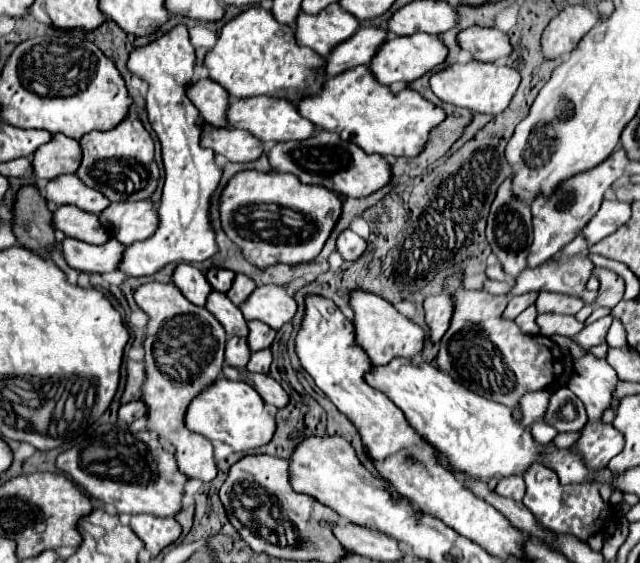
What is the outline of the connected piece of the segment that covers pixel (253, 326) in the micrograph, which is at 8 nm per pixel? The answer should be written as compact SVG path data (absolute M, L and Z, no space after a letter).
M249 321L249 337L247 337L247 341L249 341L253 351L261 351L261 349L271 347L271 343L275 341L275 335L277 333L269 325L265 325L261 321Z

